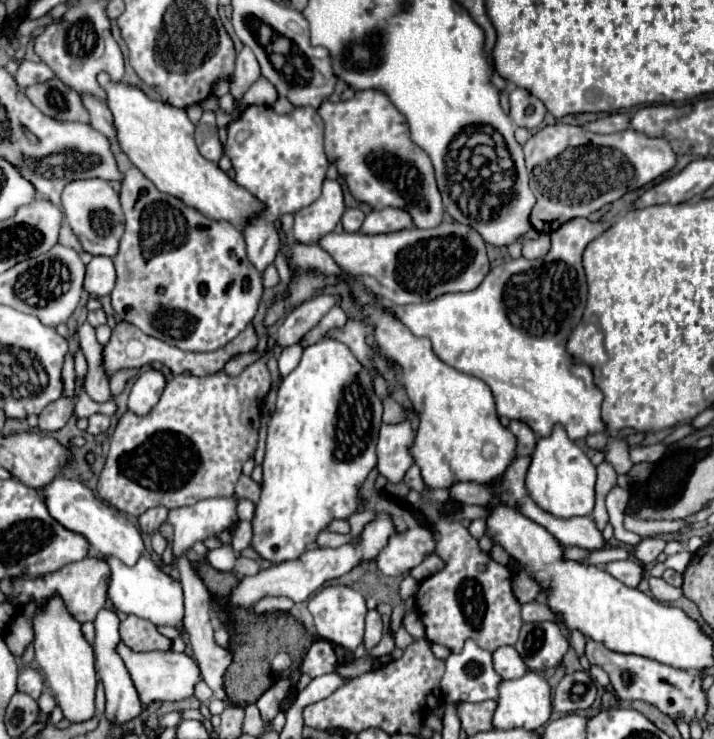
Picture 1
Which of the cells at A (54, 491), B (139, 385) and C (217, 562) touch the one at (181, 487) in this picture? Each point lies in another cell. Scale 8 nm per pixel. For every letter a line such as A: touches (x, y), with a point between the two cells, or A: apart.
A: touches (110, 505)
B: touches (153, 405)
C: apart

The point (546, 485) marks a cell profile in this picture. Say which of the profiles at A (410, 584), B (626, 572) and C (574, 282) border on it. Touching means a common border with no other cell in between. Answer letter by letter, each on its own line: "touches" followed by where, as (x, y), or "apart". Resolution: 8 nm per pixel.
A: apart
B: apart
C: touches (565, 432)

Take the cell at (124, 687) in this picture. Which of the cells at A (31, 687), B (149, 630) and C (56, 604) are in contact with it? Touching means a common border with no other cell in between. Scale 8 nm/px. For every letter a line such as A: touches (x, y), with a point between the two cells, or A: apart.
A: apart
B: touches (118, 629)
C: touches (94, 663)

